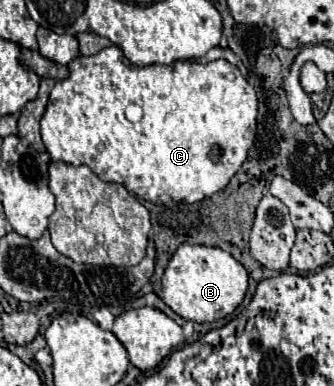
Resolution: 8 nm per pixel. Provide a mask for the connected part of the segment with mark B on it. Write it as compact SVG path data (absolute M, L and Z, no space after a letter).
M180 245L162 277L162 301L186 321L212 323L230 315L248 289L246 269L226 251L206 245Z

